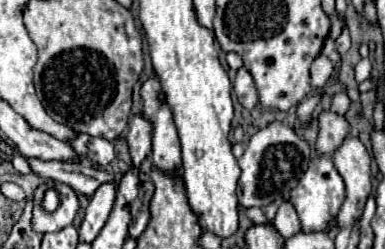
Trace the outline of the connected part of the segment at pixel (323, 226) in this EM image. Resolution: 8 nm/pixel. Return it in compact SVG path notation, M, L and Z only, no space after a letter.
M321 155L319 159L311 161L303 177L299 179L297 187L291 191L291 203L295 205L299 219L301 219L301 231L303 233L317 233L327 231L329 221L333 221L345 201L345 185L339 175L339 171L333 165L333 159L327 155Z

